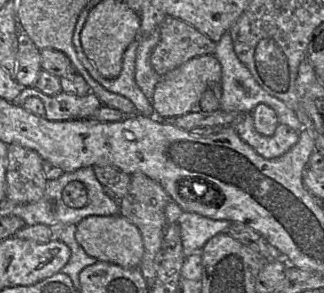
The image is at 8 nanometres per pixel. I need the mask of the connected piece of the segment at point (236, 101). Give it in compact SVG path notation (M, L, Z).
M227 31L219 42L216 43L215 57L222 68L222 97L220 99L221 109L224 111L238 112L242 114L251 113L258 104L267 104L277 114L278 121L295 131L300 132L303 128L297 114L285 102L272 96L265 91L253 77L249 69L239 60L233 45L232 37Z

